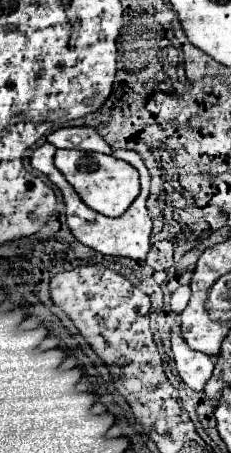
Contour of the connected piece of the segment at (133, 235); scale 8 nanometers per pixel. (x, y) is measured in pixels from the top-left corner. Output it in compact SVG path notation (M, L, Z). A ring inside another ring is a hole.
M94 129L92 133L92 139L96 139L96 151L100 153L106 153L106 155L114 155L116 159L122 159L126 163L130 163L138 173L140 173L140 195L134 199L134 203L128 207L128 211L116 219L112 217L104 217L96 211L90 211L88 205L84 205L84 201L78 197L78 193L72 189L72 185L68 183L54 183L60 191L62 191L62 197L64 197L64 203L66 203L66 221L68 221L68 227L72 231L72 235L86 247L102 253L102 255L116 255L116 257L128 257L128 259L146 259L148 251L150 251L150 231L152 231L152 221L150 221L150 215L148 215L148 209L146 209L146 199L148 199L148 189L150 189L150 173L144 165L144 161L140 159L140 155L136 151L126 151L126 149L110 149L110 145L98 135L98 131Z

